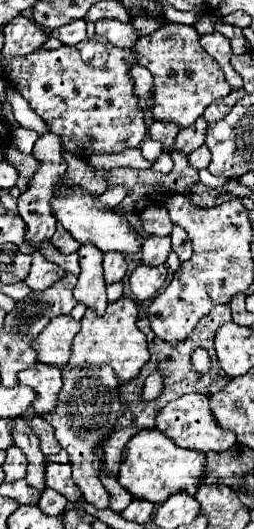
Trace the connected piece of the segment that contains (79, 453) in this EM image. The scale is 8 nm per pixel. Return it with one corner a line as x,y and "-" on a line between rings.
67,365
63,367
63,387
57,395
57,405
53,413
41,415
55,429
59,445
69,453
73,481
81,489
83,499
99,509
109,507
109,493
99,479
103,455
97,455
95,449
105,445
105,441
113,435
113,429
117,427
117,419
121,417
121,413
125,413
125,405
119,401
119,387
121,383
117,381
109,365
93,365
81,369
69,369

